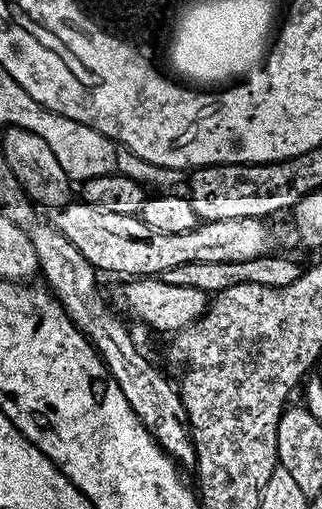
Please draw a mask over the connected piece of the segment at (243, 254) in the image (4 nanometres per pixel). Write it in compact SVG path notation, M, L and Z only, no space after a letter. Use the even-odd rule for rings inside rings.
M82 201L64 204L52 210L49 222L58 231L65 233L77 250L93 265L96 272L108 271L111 275L127 275L123 277L161 277L169 269L177 269L177 265L189 265L189 261L253 261L262 255L270 255L276 250L275 235L271 232L267 219L253 217L237 217L233 221L200 222L197 227L185 233L163 233L150 228L139 215L125 213L109 213L109 209L97 209Z

